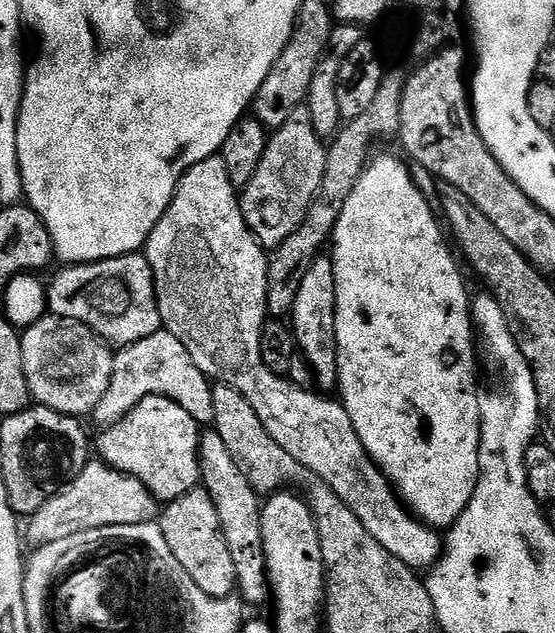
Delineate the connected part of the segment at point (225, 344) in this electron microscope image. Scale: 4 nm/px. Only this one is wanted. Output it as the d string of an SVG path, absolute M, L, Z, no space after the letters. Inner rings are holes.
M213 156L202 160L198 164L194 164L194 168L190 168L180 182L180 189L177 190L175 198L172 199L171 206L162 216L162 220L158 220L158 224L152 229L152 235L149 236L146 243L146 257L149 264L152 265L152 271L156 277L156 299L160 301L160 321L163 329L172 334L184 347L186 352L190 352L190 356L194 360L194 364L198 364L198 368L202 373L208 375L209 379L215 380L217 383L234 388L238 392L242 392L242 396L246 396L246 400L254 408L254 412L258 412L258 416L262 420L262 424L266 428L266 432L270 432L270 436L274 436L274 440L278 440L278 444L282 444L282 448L286 448L286 452L290 452L290 456L294 456L294 460L298 460L310 472L314 472L326 484L330 484L330 488L334 488L334 492L338 492L338 496L350 508L350 512L354 512L354 516L358 516L358 520L362 520L362 524L366 524L366 532L370 532L370 536L374 536L374 540L378 540L378 544L382 544L382 548L386 548L386 552L390 552L394 556L398 556L398 560L402 560L417 572L431 571L432 567L440 561L446 542L443 537L440 538L437 531L433 527L429 527L420 521L419 518L413 516L406 509L401 497L396 493L387 476L380 471L380 467L366 452L366 448L362 444L362 440L358 440L358 432L354 432L354 424L350 420L350 416L346 412L346 408L339 401L333 400L331 397L325 396L323 393L315 392L311 389L295 386L288 381L287 377L275 374L269 368L262 358L262 332L264 324L269 317L268 313L268 266L270 263L270 254L265 247L261 246L259 240L252 234L252 229L248 227L248 219L244 216L244 209L240 206L241 195L238 193L238 187L232 183L232 177L228 171L228 165L224 163L223 157Z

